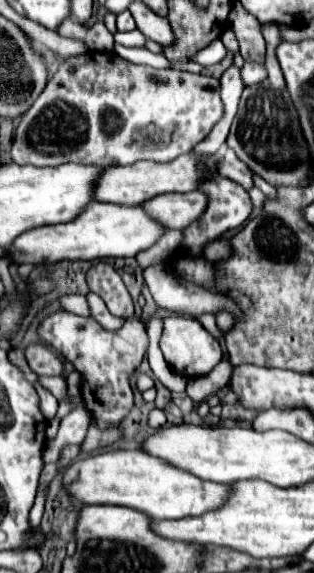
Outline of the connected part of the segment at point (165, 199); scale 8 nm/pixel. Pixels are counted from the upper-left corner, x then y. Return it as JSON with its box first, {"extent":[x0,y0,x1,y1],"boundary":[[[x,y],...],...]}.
{"extent":[141,190,207,228],"boundary":[[[199,190],[183,192],[183,194],[159,194],[157,198],[149,198],[149,202],[141,202],[157,222],[165,228],[187,228],[195,218],[201,216],[201,210],[207,206],[207,196]]]}

